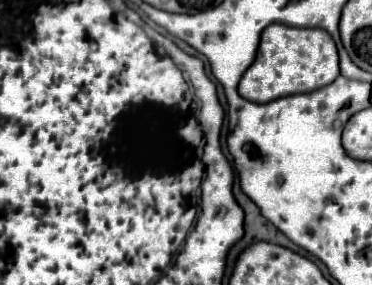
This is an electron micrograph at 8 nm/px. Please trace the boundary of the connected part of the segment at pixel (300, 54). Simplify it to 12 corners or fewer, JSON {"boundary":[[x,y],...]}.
{"boundary":[[272,23],[238,93],[254,103],[338,77],[324,29]]}

